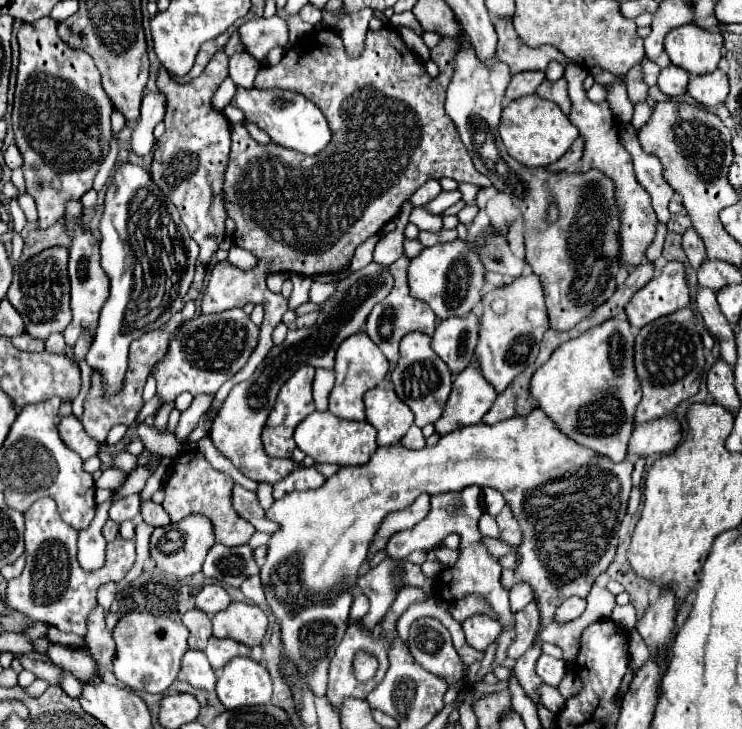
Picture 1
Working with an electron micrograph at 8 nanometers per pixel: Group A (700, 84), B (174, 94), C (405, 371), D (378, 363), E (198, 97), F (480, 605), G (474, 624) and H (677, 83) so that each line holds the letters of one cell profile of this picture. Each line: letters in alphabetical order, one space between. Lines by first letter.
A
B E
C
D
F
G
H

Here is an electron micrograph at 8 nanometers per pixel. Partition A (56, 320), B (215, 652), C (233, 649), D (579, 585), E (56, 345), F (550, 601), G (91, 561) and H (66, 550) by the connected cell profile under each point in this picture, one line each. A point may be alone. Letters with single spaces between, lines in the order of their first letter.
A
B C
D F
E
G
H

